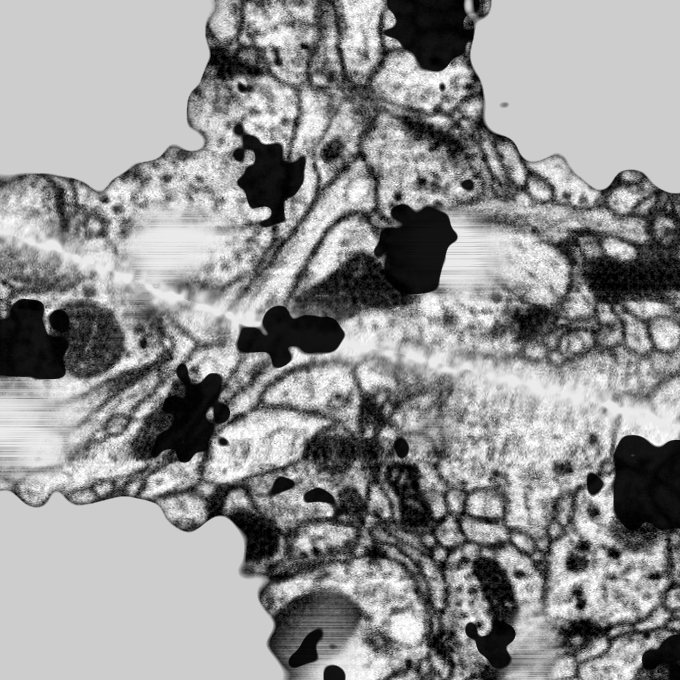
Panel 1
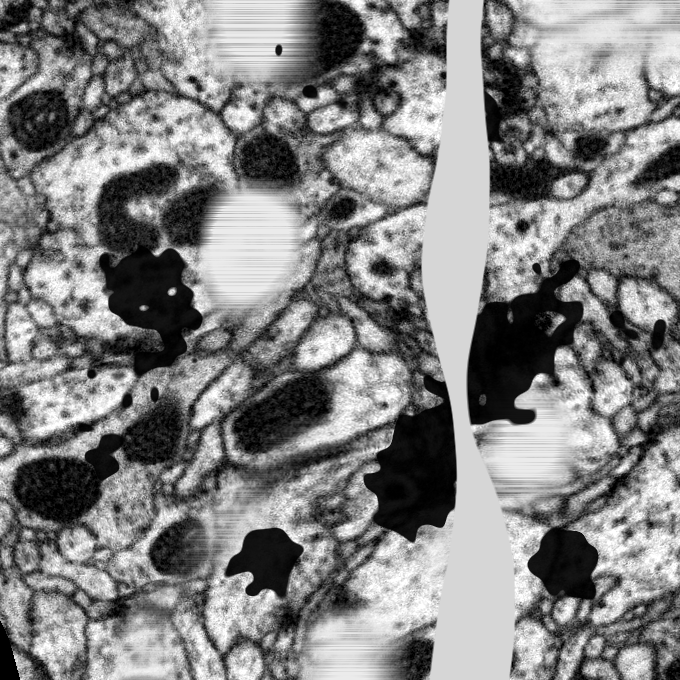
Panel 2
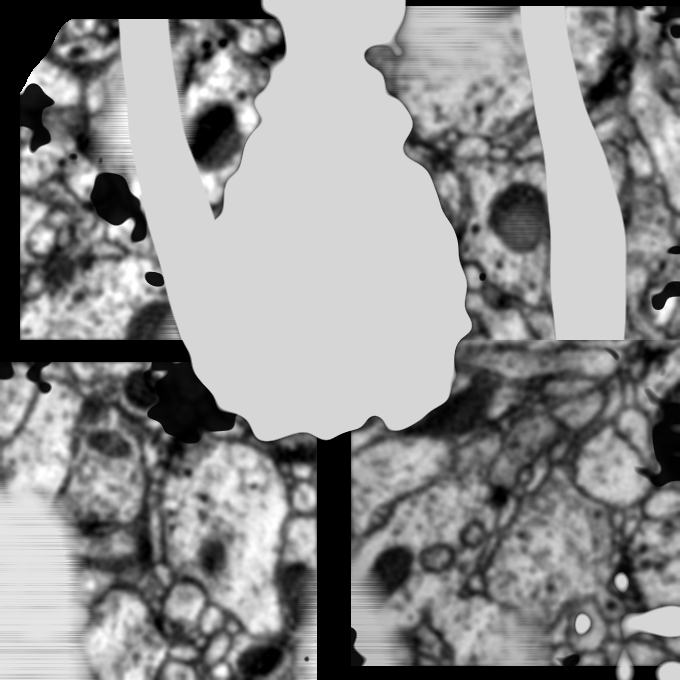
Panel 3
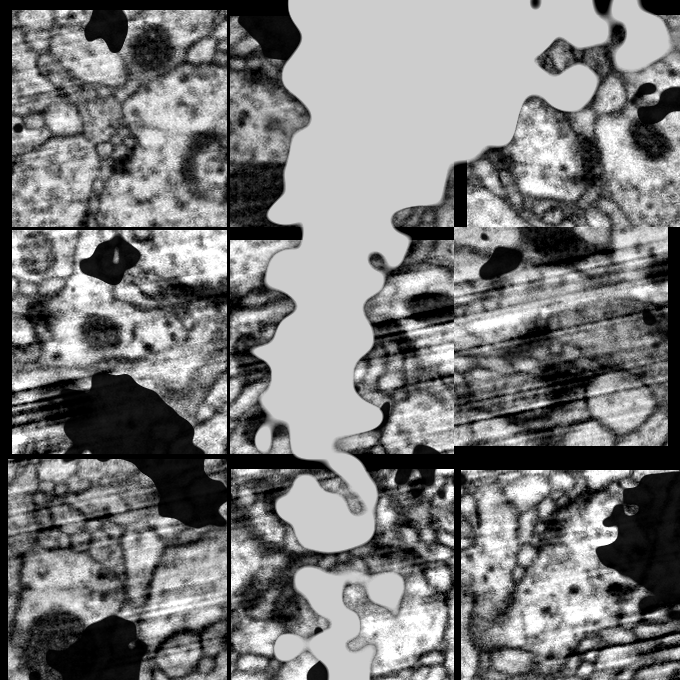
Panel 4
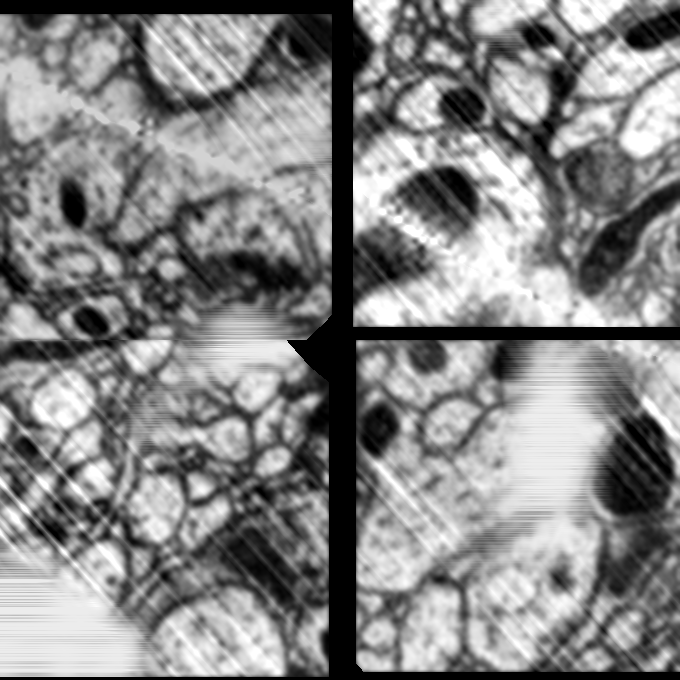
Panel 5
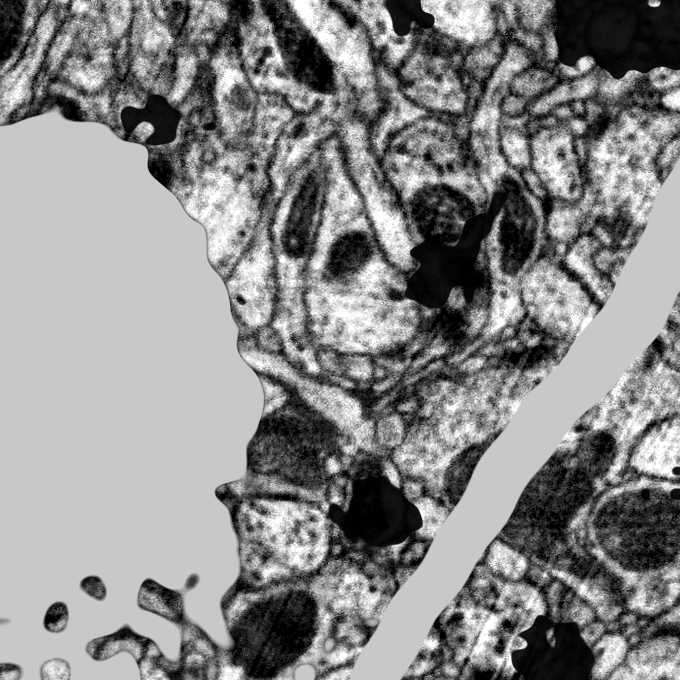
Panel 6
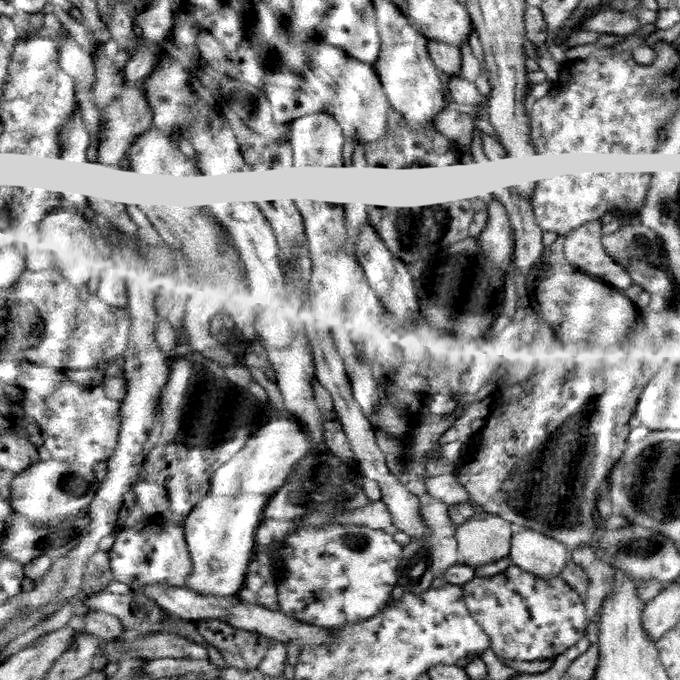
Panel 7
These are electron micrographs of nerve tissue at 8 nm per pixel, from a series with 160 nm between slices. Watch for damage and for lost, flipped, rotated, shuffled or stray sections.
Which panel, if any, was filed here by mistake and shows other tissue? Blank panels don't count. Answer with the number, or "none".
5

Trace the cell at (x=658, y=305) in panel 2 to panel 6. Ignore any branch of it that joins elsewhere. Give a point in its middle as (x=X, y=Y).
(x=671, y=449)

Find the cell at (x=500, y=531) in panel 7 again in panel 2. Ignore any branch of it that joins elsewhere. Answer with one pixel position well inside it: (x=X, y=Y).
(x=614, y=384)

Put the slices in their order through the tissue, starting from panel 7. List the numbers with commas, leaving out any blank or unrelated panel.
7, 6, 1, 3, 4, 2

